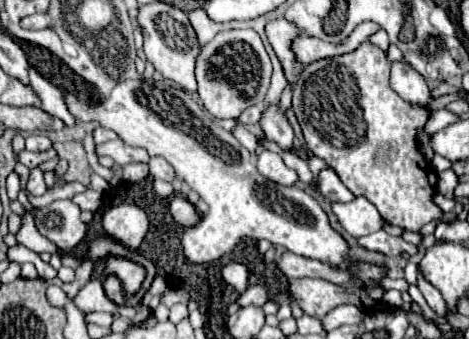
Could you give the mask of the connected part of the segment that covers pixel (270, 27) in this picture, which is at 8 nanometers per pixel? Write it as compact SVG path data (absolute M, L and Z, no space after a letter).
M277 18L277 20L269 22L265 26L265 32L267 32L269 44L273 46L277 58L283 64L287 80L293 82L293 74L297 74L301 70L301 66L297 66L297 62L293 62L293 52L289 50L289 38L293 38L293 34L301 34L301 32L297 30L295 24L287 22L285 18Z

